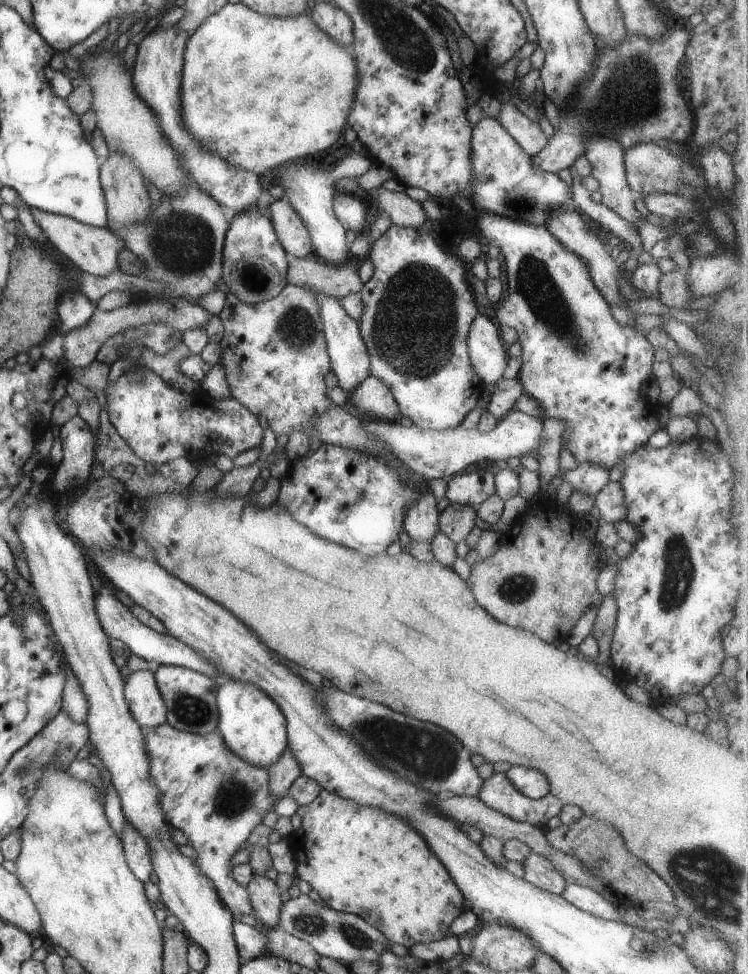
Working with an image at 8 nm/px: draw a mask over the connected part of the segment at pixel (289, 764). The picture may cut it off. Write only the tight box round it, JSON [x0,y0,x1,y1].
[267,748,302,800]

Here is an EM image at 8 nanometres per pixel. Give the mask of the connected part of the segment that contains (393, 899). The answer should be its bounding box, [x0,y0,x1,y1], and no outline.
[287,789,467,951]

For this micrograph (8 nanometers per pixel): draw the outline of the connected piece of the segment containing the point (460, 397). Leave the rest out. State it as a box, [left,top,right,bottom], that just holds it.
[359,224,485,430]

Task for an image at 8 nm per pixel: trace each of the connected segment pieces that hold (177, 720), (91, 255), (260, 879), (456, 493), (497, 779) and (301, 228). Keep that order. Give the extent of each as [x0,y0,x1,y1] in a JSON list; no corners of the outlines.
[[154,665,220,735],[30,207,126,277],[245,872,282,928],[445,472,495,509],[477,772,564,826],[267,197,313,258]]

